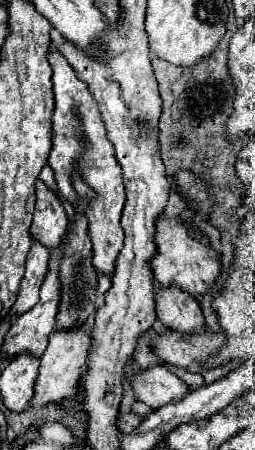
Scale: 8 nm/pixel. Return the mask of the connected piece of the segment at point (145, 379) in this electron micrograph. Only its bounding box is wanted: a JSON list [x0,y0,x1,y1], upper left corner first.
[130,366,188,410]

